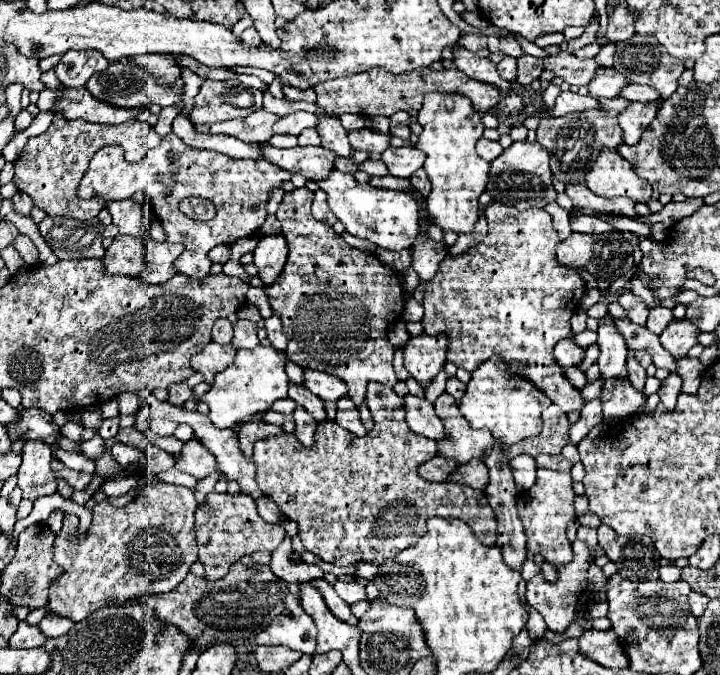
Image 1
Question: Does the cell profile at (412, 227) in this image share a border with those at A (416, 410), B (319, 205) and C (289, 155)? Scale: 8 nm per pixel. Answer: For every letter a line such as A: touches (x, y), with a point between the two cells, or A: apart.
A: apart
B: touches (328, 203)
C: touches (324, 175)

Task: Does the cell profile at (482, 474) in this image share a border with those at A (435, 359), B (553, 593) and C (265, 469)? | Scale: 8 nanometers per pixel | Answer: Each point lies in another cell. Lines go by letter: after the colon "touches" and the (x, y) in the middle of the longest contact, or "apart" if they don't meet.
A: apart
B: apart
C: touches (467, 485)

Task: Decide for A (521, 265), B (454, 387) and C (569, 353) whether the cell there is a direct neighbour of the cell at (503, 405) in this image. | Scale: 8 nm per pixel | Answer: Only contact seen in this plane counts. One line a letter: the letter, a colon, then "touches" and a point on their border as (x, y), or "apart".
A: touches (516, 376)
B: touches (464, 392)
C: apart

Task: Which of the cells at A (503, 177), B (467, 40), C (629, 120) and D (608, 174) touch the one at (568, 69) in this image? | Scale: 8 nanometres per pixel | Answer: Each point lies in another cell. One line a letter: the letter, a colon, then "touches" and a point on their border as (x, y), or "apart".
A: apart
B: apart
C: apart
D: apart

